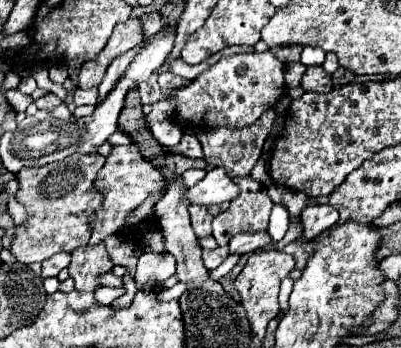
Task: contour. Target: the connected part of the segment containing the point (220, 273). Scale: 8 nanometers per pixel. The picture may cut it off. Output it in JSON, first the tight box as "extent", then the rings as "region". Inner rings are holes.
{"extent":[210,255,240,281],"region":[[[228,255],[228,259],[226,259],[226,261],[216,269],[216,271],[210,271],[210,277],[218,281],[218,279],[220,279],[220,277],[224,277],[224,275],[226,275],[226,273],[228,273],[228,271],[238,263],[238,261],[240,261],[240,257],[238,257],[238,255]]]}

